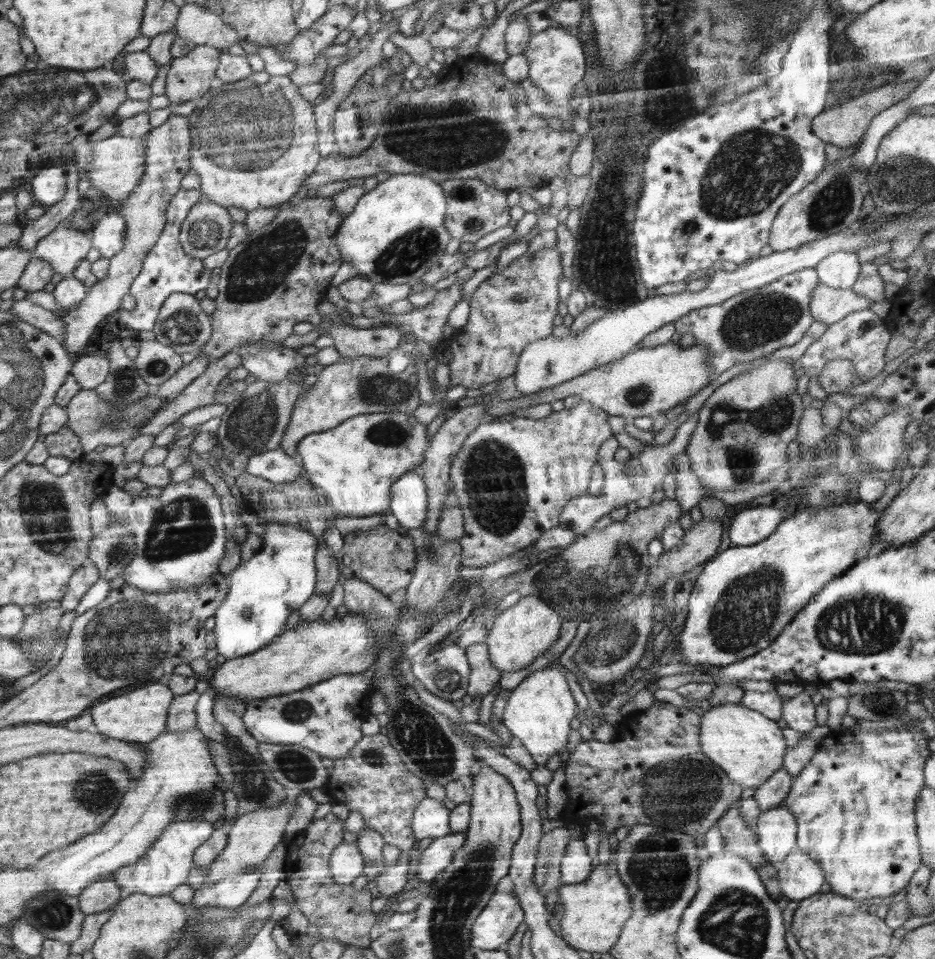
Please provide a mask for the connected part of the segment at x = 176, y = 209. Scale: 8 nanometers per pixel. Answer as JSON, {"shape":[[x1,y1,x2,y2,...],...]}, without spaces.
{"shape":[[182,189,170,200,168,208,168,223,161,233,160,239,154,245,152,251,146,256,145,263,142,264,141,274,134,280,129,293,132,294,136,305,130,311,119,310,119,320,123,327,133,328,140,332,142,330,152,330,156,324,156,316,160,306,168,296,177,293,194,295,202,288,208,288,210,282,210,269,206,269,204,260,190,257,186,254,184,246,180,242,180,228,184,226,189,212,203,200,201,189,186,190]]}

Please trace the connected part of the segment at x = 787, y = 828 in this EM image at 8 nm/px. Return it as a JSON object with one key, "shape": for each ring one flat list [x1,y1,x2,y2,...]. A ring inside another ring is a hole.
{"shape":[[783,804,765,811,758,818,758,846,771,863,779,864,797,844,797,823]]}

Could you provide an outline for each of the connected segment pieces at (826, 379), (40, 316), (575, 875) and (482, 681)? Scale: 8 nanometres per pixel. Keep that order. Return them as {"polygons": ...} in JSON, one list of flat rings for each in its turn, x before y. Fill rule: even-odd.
{"polygons":[[[836,359,824,365,817,383,824,388,826,394,847,394,861,382,856,380,855,370,848,359]],[[28,299,15,301,10,309,19,319,43,329,52,337,56,337,58,341,64,341,63,320,54,312,35,305]],[[571,839,561,860,561,882,564,885,578,884,588,879,592,870,589,852,584,840]],[[485,642,474,643,465,648,465,655,471,670,467,695,483,698,496,686,500,671,494,668,489,659,489,647]]]}

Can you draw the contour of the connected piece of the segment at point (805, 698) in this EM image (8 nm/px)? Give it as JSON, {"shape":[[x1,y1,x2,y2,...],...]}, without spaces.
{"shape":[[805,685,805,690,794,696,785,698,782,704,782,719,789,728,797,732,808,733,818,727,815,718,815,692,819,686]]}

